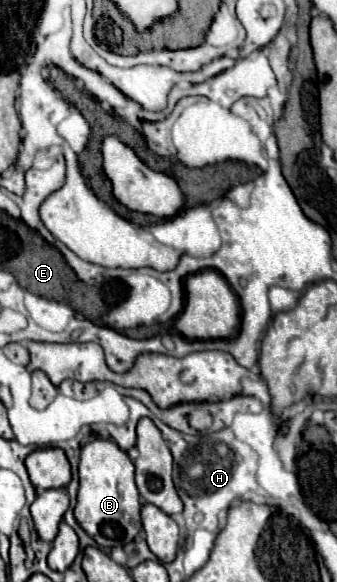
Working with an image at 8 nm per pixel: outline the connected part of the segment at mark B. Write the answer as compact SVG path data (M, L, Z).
M94 440L82 448L80 454L80 488L74 516L78 524L90 534L98 546L114 548L130 544L142 530L140 522L140 494L134 484L134 464L124 450L112 440Z

